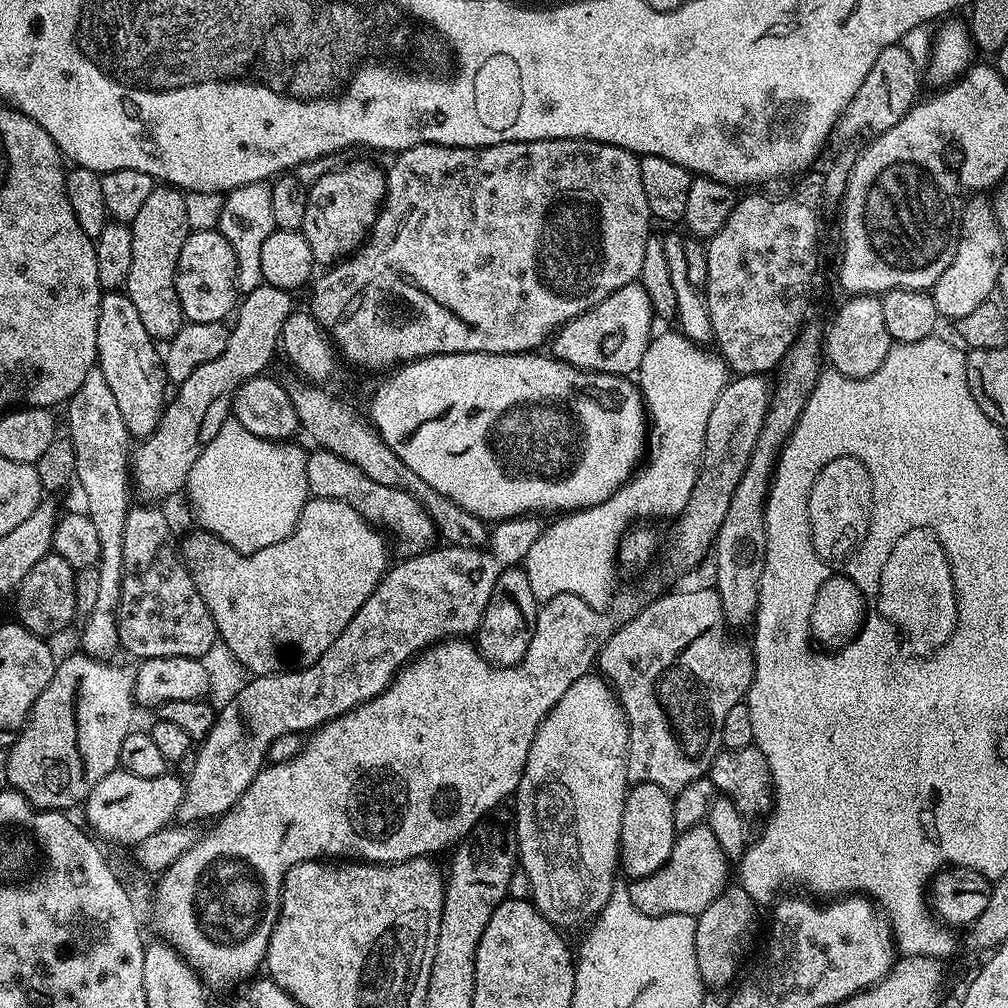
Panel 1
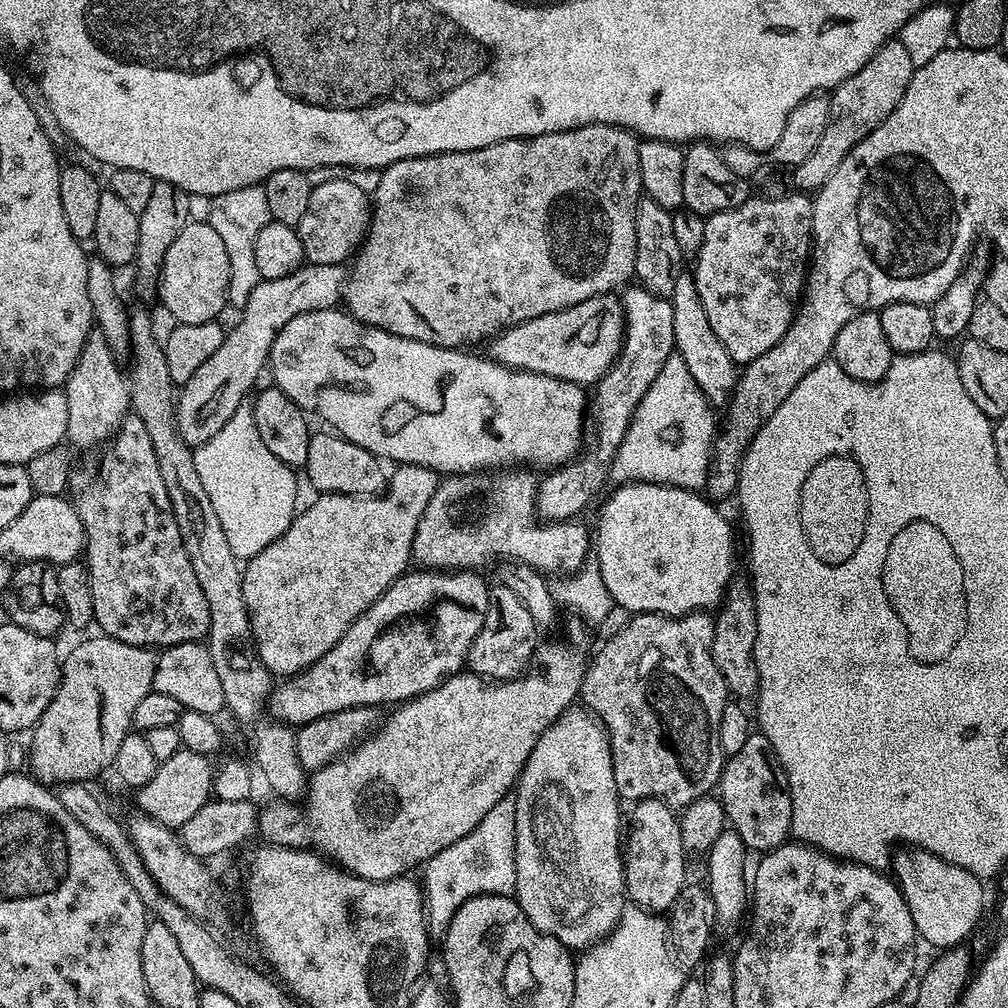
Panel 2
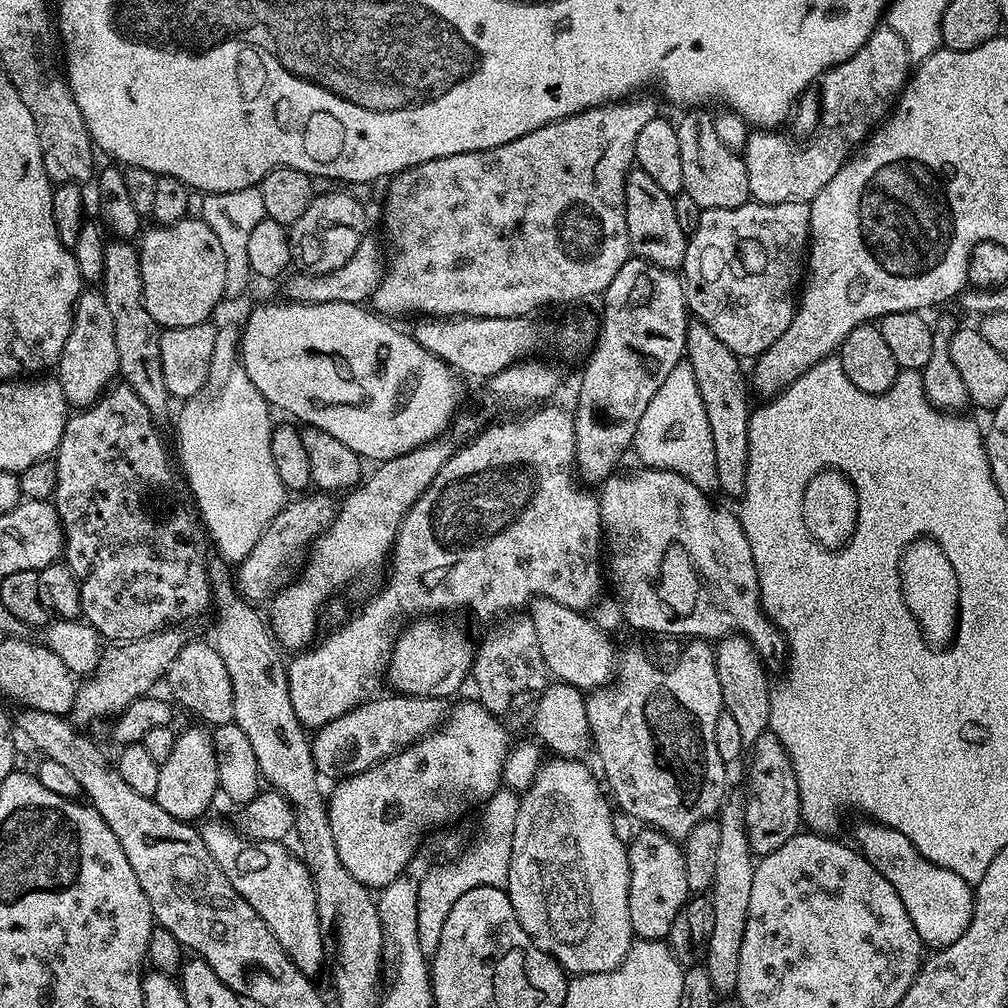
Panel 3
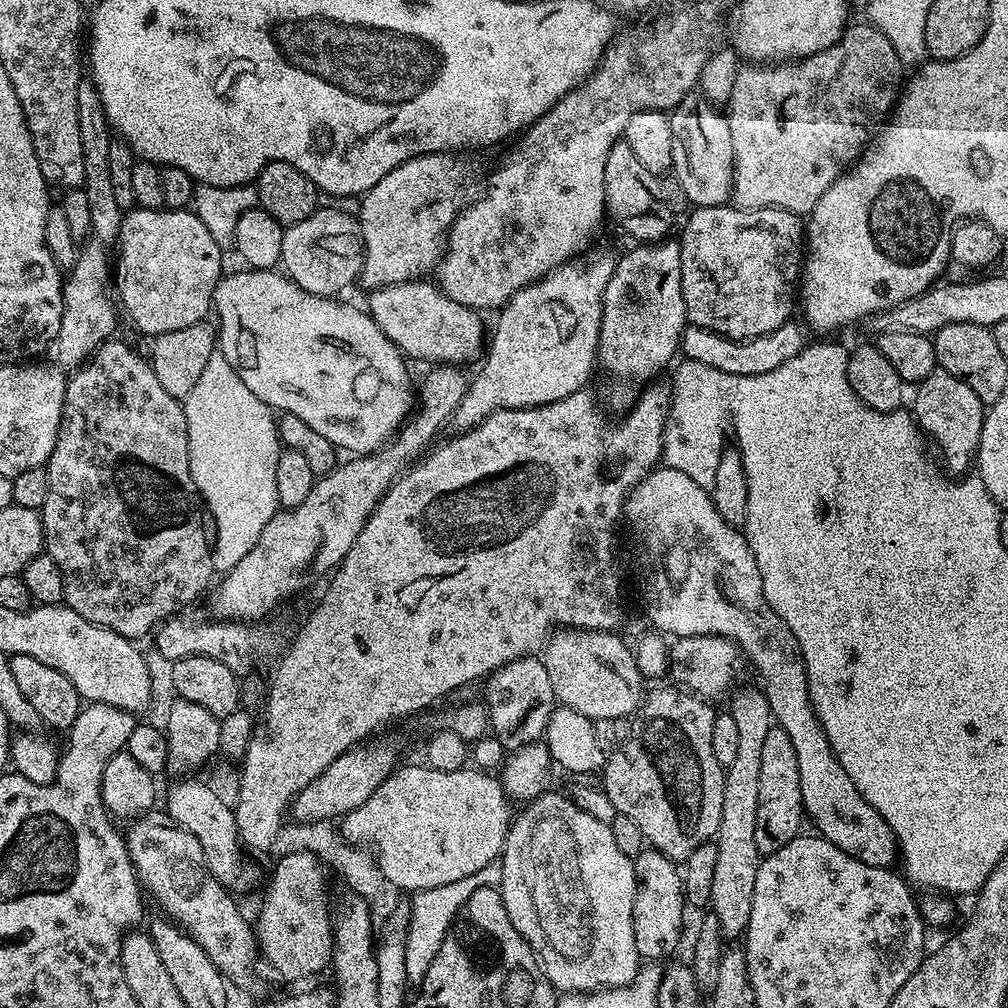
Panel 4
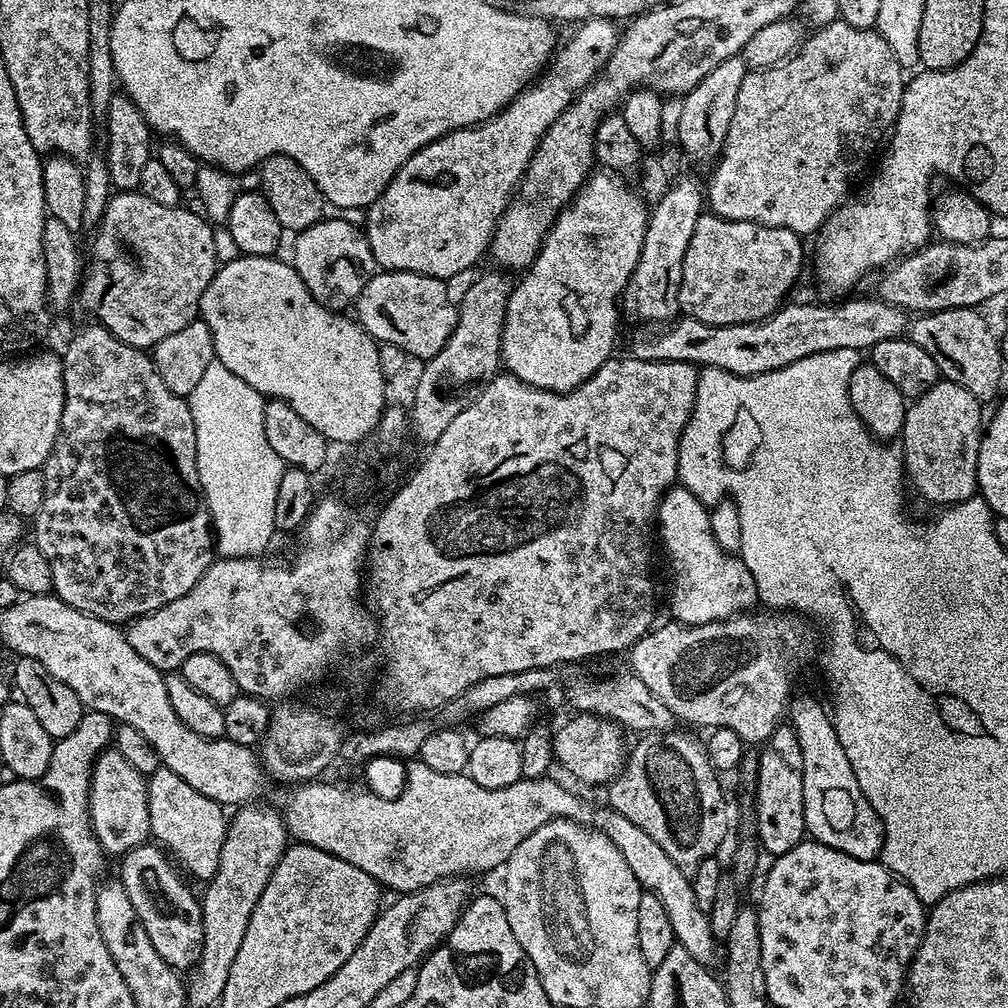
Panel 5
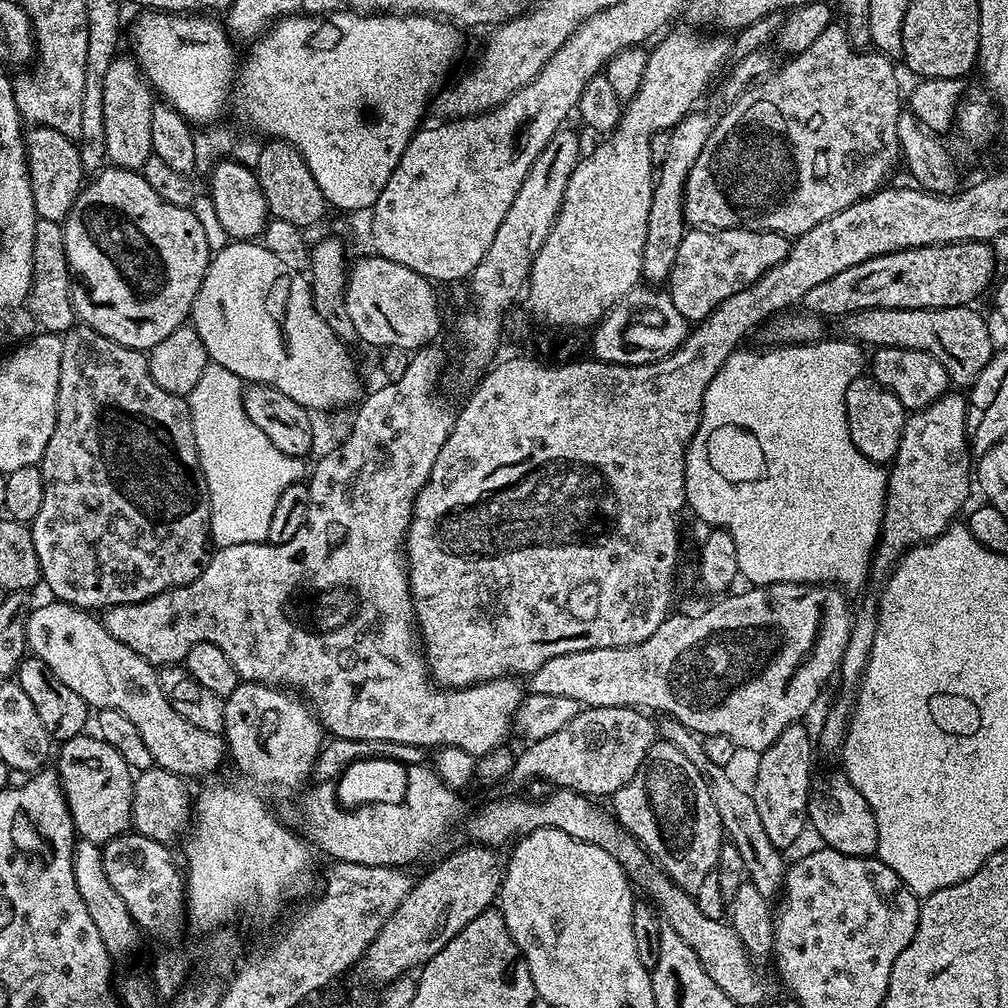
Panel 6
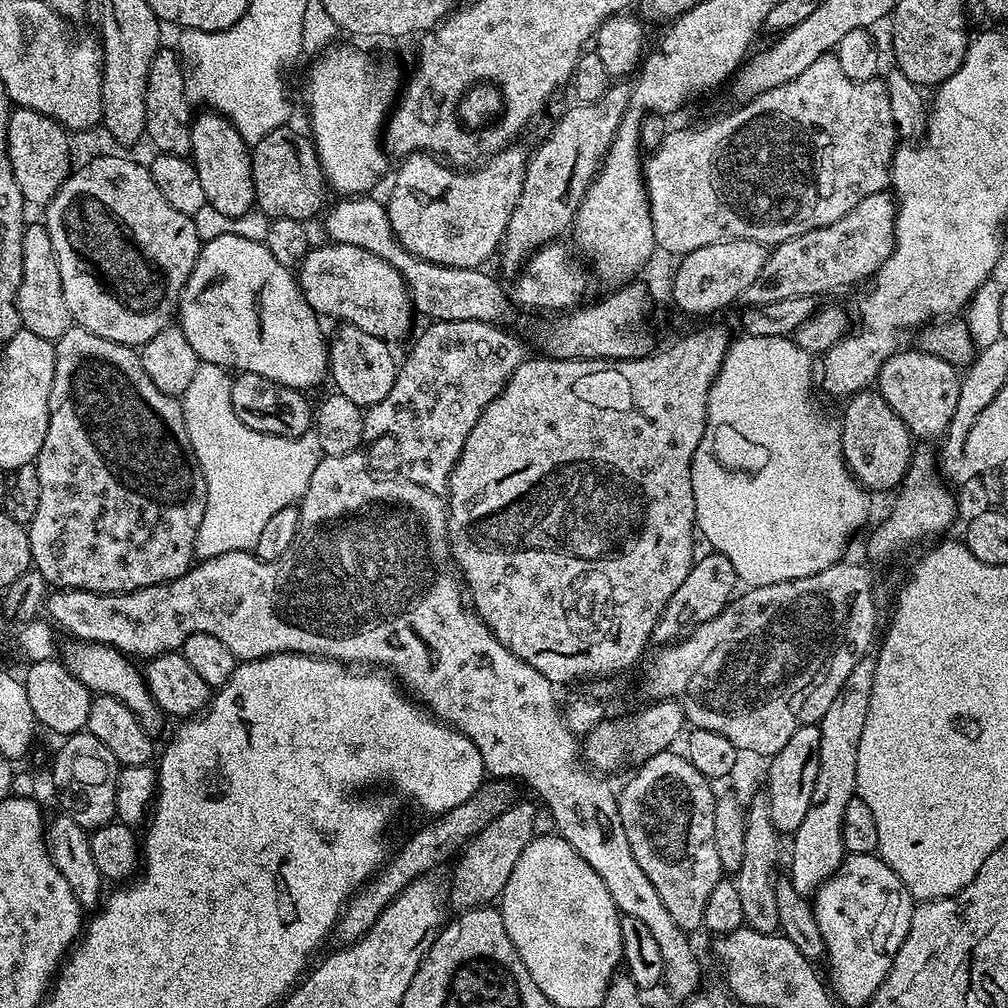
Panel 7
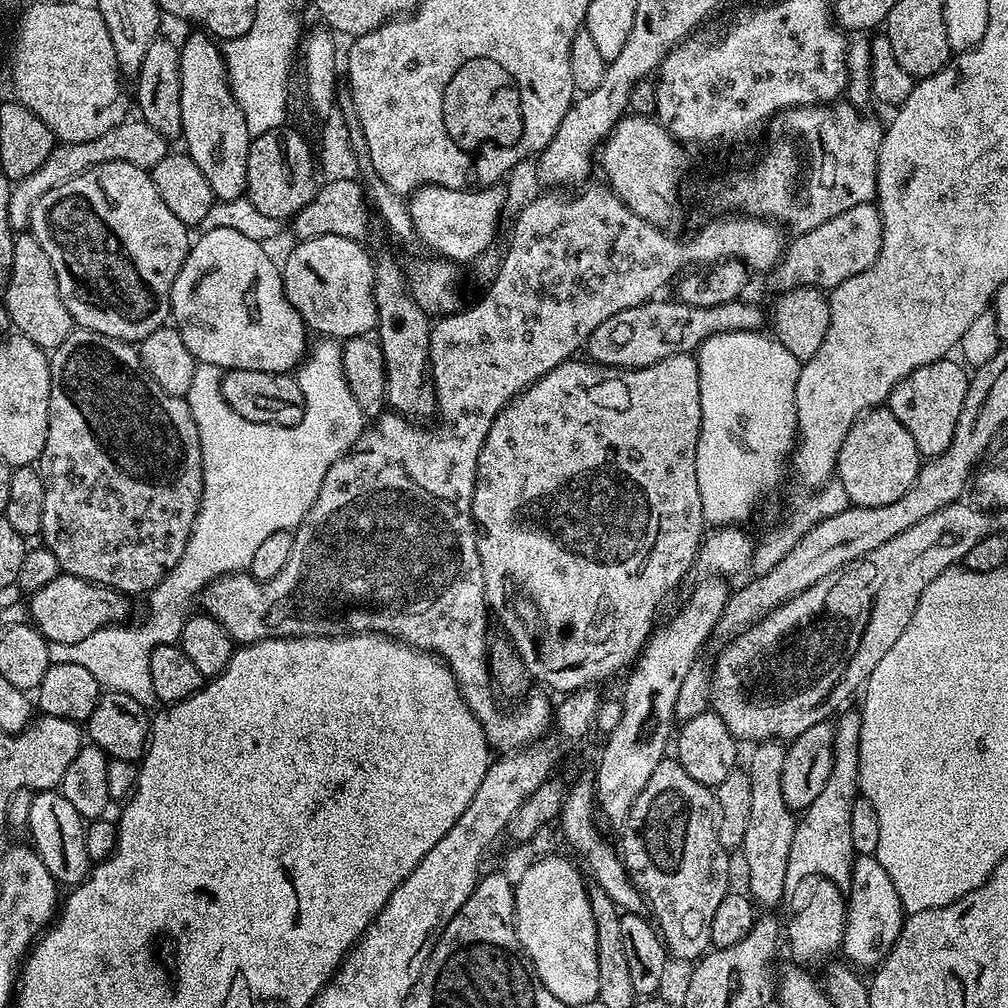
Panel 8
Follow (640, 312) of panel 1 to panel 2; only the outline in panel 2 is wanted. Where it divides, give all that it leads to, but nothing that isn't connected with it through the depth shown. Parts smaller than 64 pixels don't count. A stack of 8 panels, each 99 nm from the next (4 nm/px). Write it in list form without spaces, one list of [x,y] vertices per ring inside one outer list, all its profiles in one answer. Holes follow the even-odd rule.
[[[609,294],[586,298],[586,302],[578,302],[560,312],[542,314],[538,318],[530,318],[522,324],[516,324],[513,328],[505,328],[500,335],[492,337],[490,356],[497,363],[515,368],[517,372],[546,374],[550,378],[574,382],[581,386],[595,386],[612,369],[622,345],[624,345],[624,305],[615,295]]]

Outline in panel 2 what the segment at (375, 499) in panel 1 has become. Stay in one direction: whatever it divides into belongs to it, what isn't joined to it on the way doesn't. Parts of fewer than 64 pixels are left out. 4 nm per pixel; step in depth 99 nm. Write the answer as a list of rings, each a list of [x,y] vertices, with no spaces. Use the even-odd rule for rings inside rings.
[[[313,431],[310,450],[306,450],[303,471],[308,472],[308,480],[317,493],[333,492],[347,496],[378,496],[386,487],[386,468],[370,450],[331,431]],[[384,468],[385,472],[384,472]]]

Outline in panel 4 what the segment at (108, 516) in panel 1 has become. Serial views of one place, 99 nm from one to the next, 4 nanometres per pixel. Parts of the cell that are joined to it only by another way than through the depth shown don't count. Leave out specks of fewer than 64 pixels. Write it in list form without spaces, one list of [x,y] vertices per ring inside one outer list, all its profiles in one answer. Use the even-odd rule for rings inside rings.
[[[96,240],[85,241],[77,251],[65,279],[64,308],[58,334],[50,348],[55,363],[64,370],[75,370],[96,351],[96,348],[113,337],[116,314],[108,300],[108,258],[105,247]]]

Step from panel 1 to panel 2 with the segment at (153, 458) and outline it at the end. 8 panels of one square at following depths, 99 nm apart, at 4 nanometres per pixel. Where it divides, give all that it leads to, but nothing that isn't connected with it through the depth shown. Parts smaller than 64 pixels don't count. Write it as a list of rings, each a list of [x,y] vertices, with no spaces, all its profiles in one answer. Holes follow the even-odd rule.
[[[305,263],[286,278],[261,279],[258,286],[254,286],[250,298],[246,298],[246,306],[242,308],[242,318],[235,326],[225,331],[222,346],[218,346],[215,354],[206,358],[206,362],[198,366],[197,373],[179,389],[176,396],[176,425],[185,444],[199,446],[210,442],[210,438],[214,438],[214,434],[218,434],[218,430],[222,430],[222,426],[226,426],[226,422],[234,418],[234,410],[238,410],[245,403],[244,395],[248,391],[251,393],[257,387],[256,379],[263,372],[265,375],[269,367],[268,355],[272,353],[274,338],[278,338],[282,326],[286,326],[286,322],[290,322],[290,318],[298,314],[310,314],[314,310],[337,307],[344,299],[349,275],[349,269],[344,264]]]

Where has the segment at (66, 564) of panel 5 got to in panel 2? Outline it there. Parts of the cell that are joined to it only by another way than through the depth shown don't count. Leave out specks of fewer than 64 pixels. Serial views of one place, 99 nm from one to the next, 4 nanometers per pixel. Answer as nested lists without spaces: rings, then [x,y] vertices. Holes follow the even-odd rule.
[[[135,414],[125,416],[116,435],[103,445],[100,454],[100,465],[97,468],[88,468],[85,472],[73,471],[70,485],[72,505],[76,507],[78,518],[82,518],[84,523],[82,556],[88,566],[90,594],[94,594],[95,627],[100,627],[97,629],[103,635],[114,638],[118,642],[126,642],[130,646],[142,646],[153,650],[163,650],[175,644],[185,644],[191,640],[203,641],[210,630],[210,606],[206,606],[206,594],[202,594],[202,586],[198,586],[198,574],[194,574],[194,566],[190,566],[190,554],[186,554],[182,534],[178,534],[178,522],[174,519],[174,506],[170,506],[170,494],[166,494],[166,485],[163,484],[162,474],[158,471],[158,458],[154,454],[154,442],[150,442],[150,434],[146,434],[146,425],[142,423],[142,418],[138,418]]]

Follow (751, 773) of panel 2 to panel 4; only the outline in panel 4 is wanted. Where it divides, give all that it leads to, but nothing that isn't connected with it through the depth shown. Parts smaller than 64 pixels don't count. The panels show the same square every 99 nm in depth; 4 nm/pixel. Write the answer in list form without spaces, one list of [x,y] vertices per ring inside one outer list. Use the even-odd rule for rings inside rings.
[[[773,726],[766,734],[764,745],[760,751],[760,781],[758,782],[758,822],[754,822],[754,846],[758,846],[761,857],[774,854],[786,846],[786,842],[801,835],[800,819],[805,819],[804,803],[802,802],[802,790],[798,778],[798,758],[794,754],[794,742],[785,734],[784,729]]]

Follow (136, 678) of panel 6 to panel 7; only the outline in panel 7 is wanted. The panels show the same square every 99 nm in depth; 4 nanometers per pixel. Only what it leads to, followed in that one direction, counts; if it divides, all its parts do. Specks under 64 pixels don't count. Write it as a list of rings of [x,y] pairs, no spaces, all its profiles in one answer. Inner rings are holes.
[[[73,639],[68,643],[72,644],[66,645],[65,648],[63,645],[62,648],[62,662],[70,670],[70,674],[74,674],[78,678],[78,682],[82,682],[82,686],[86,686],[89,692],[101,696],[113,696],[114,698],[118,698],[118,702],[126,702],[126,706],[130,706],[130,710],[134,710],[134,714],[140,719],[144,729],[149,734],[156,734],[156,731],[160,728],[162,713],[152,702],[152,695],[148,693],[148,684],[144,680],[143,671],[139,667],[136,669],[131,664],[133,661],[125,653],[118,651],[113,645],[95,644],[89,640],[78,639]]]

